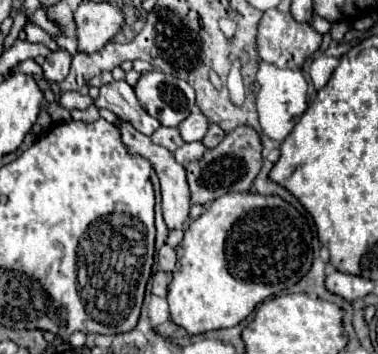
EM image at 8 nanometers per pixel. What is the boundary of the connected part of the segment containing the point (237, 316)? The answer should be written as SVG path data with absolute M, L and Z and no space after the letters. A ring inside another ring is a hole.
M227 193L215 199L195 221L191 221L175 251L177 267L169 283L167 303L171 321L183 327L189 335L237 325L253 313L255 305L293 287L301 277L305 277L313 263L311 229L305 217L281 197L259 193Z

